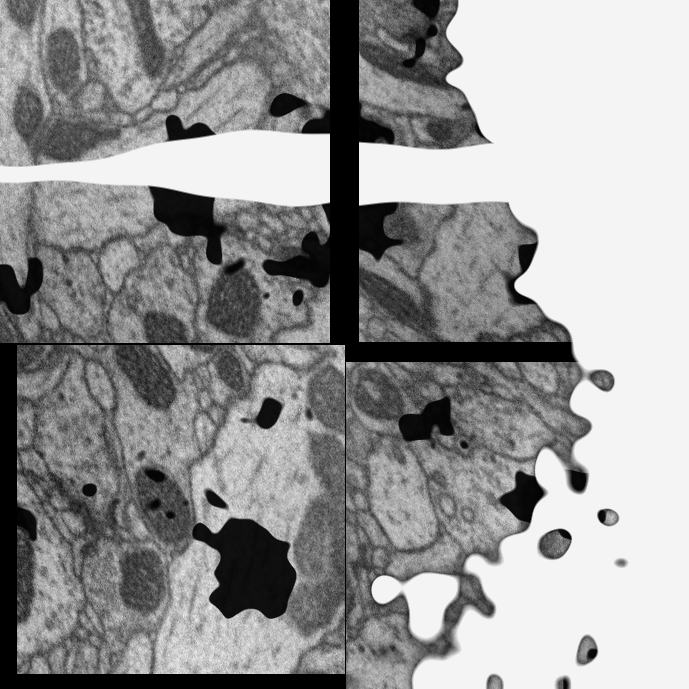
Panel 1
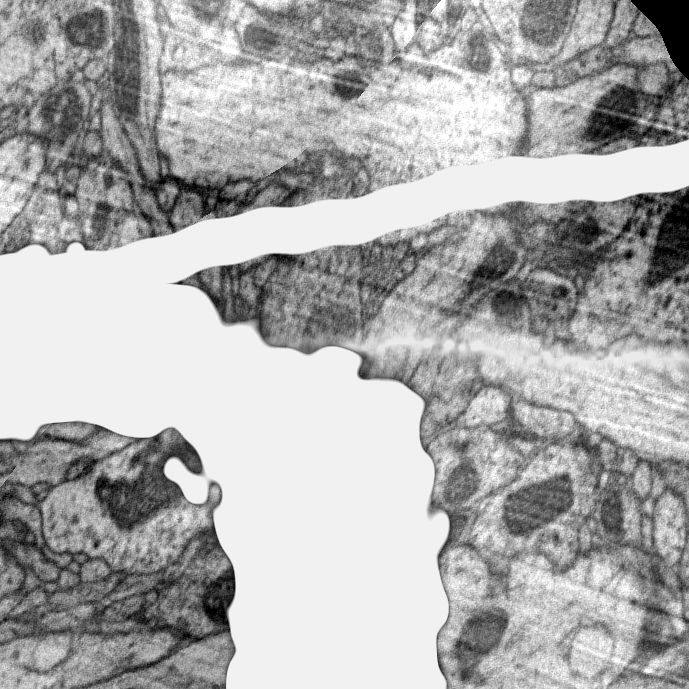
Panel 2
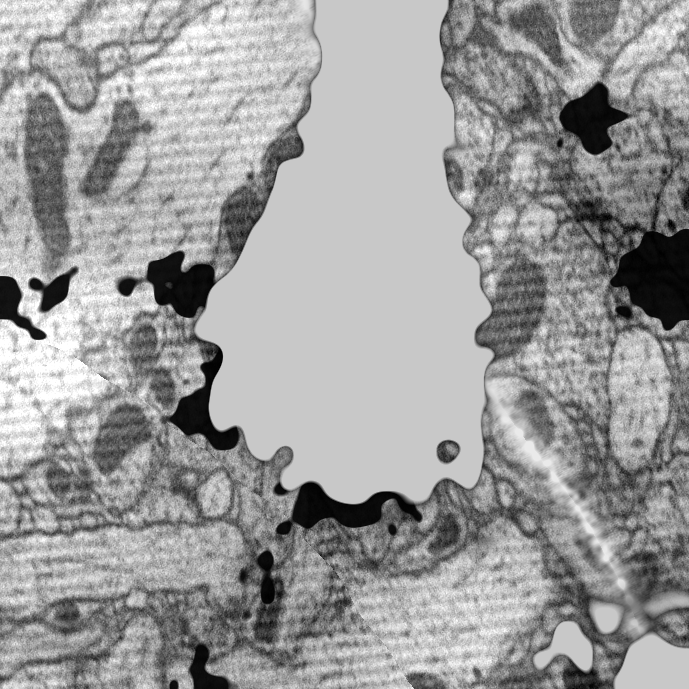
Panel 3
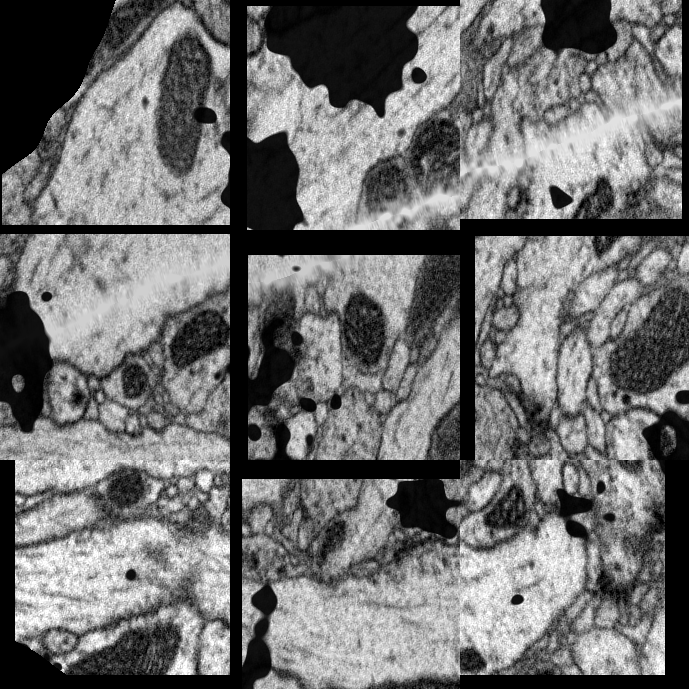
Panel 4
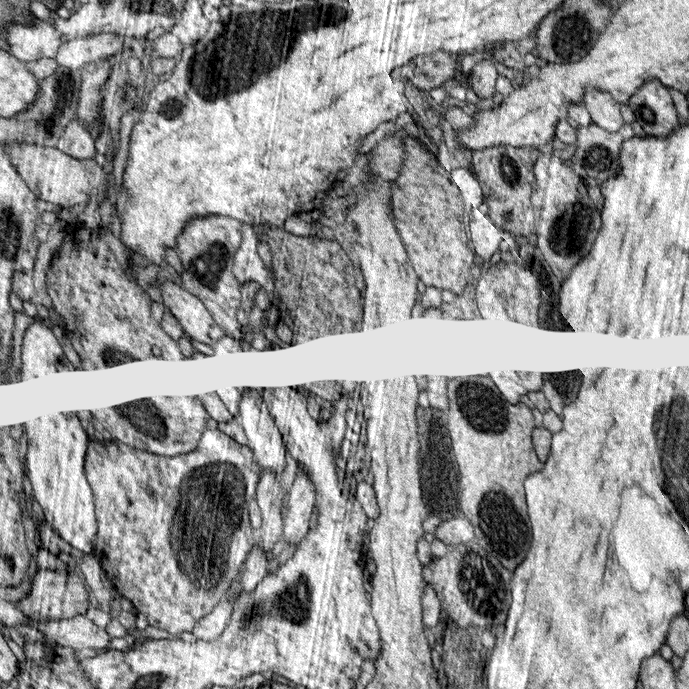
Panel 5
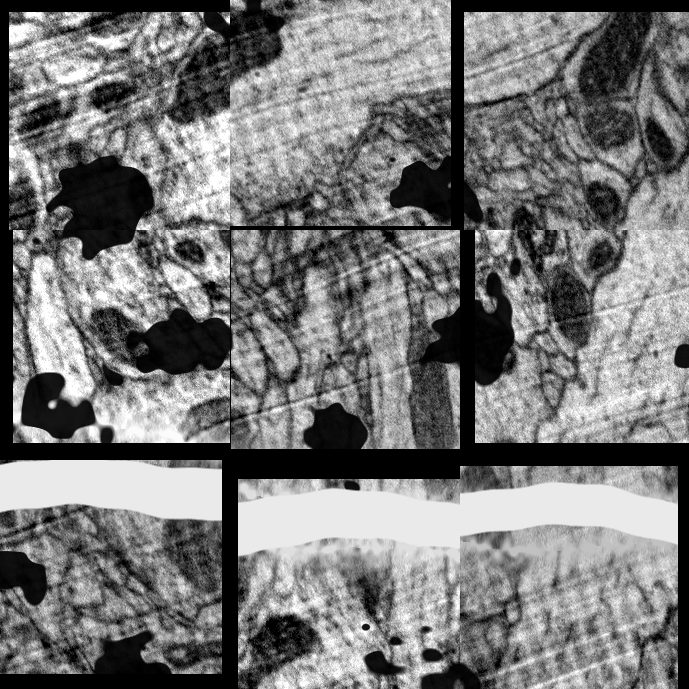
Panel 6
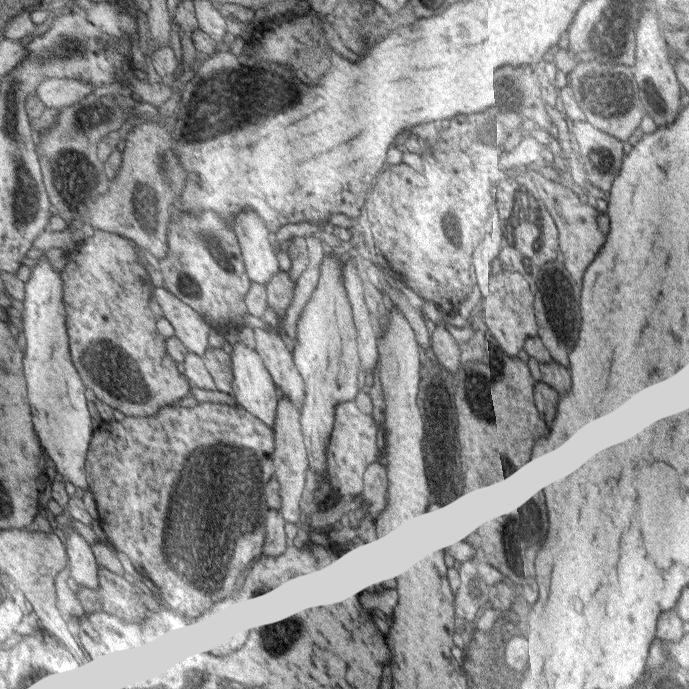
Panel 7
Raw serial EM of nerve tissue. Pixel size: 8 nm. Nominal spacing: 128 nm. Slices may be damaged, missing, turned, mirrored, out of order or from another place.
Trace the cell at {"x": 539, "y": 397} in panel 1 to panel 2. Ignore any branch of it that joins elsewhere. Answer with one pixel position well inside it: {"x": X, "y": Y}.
{"x": 134, "y": 72}

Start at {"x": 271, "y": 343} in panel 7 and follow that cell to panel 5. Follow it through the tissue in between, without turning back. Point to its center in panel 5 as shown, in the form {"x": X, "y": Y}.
{"x": 310, "y": 619}

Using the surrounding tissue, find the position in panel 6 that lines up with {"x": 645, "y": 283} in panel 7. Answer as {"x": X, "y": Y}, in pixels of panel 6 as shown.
{"x": 663, "y": 294}

